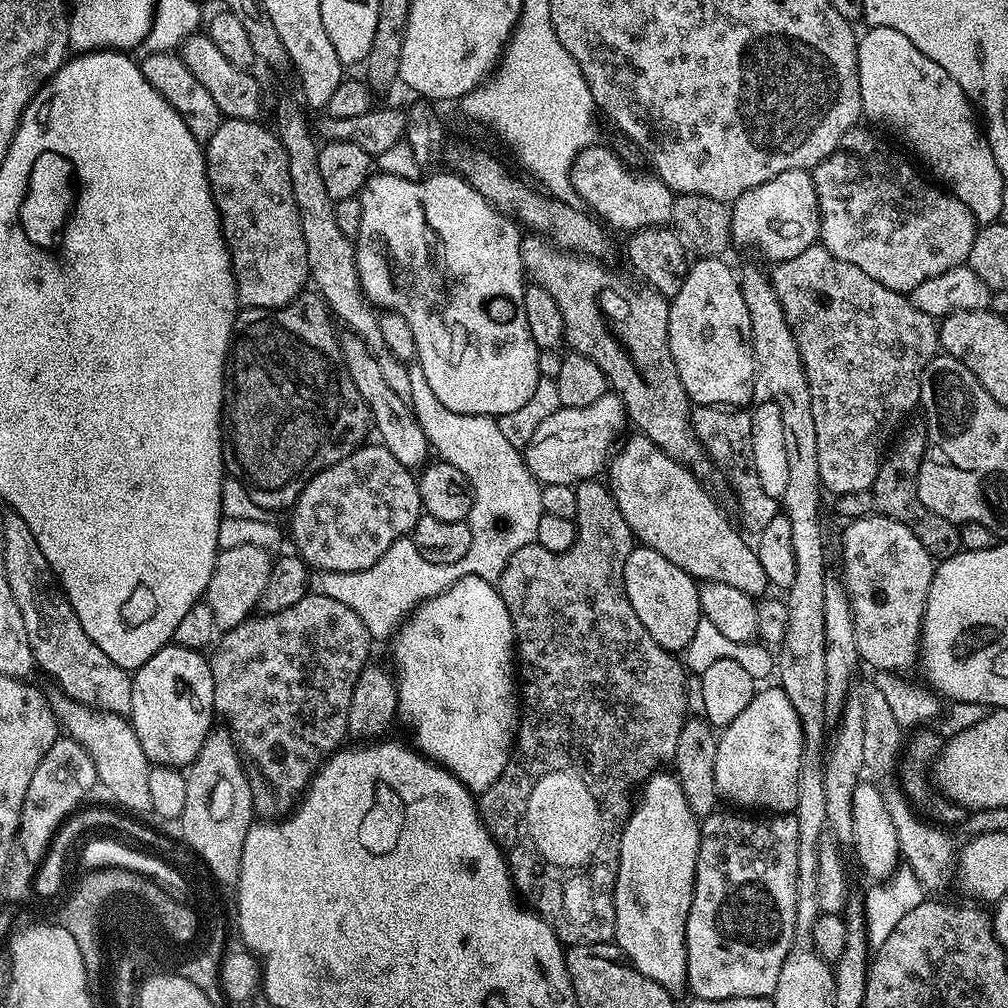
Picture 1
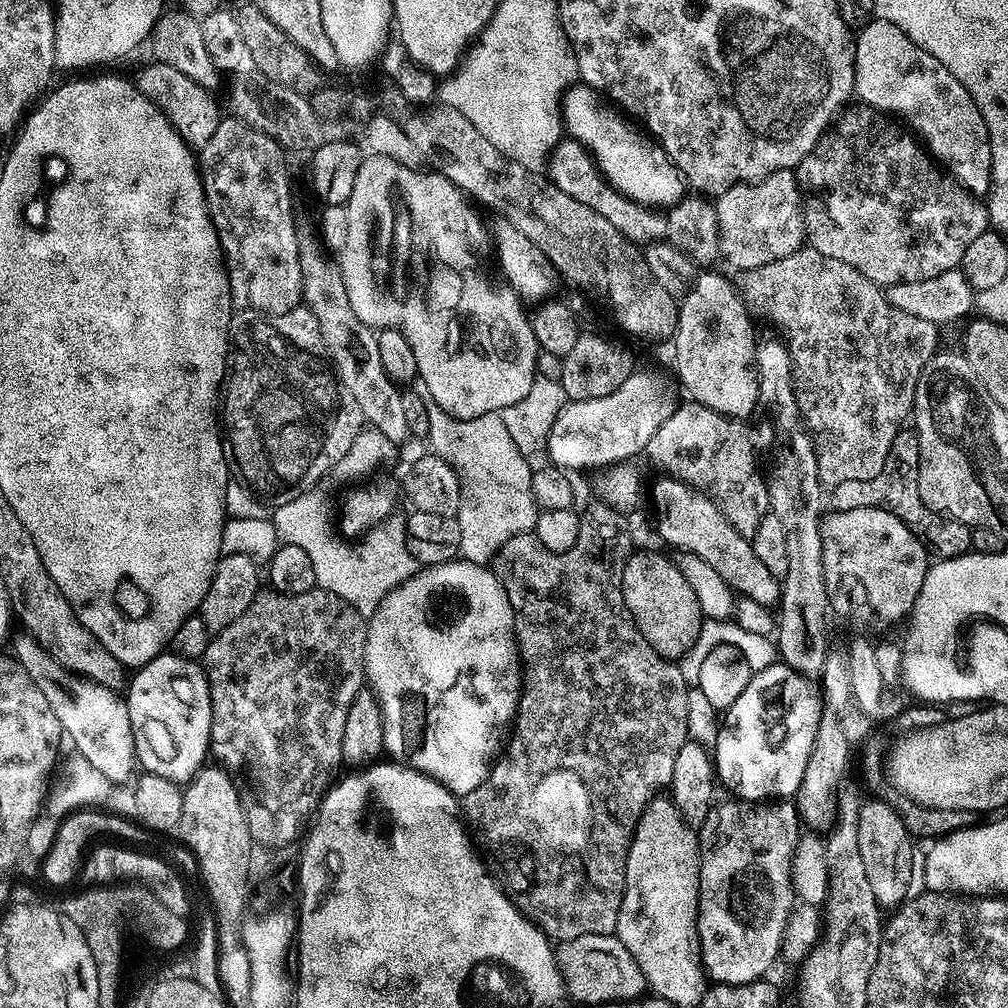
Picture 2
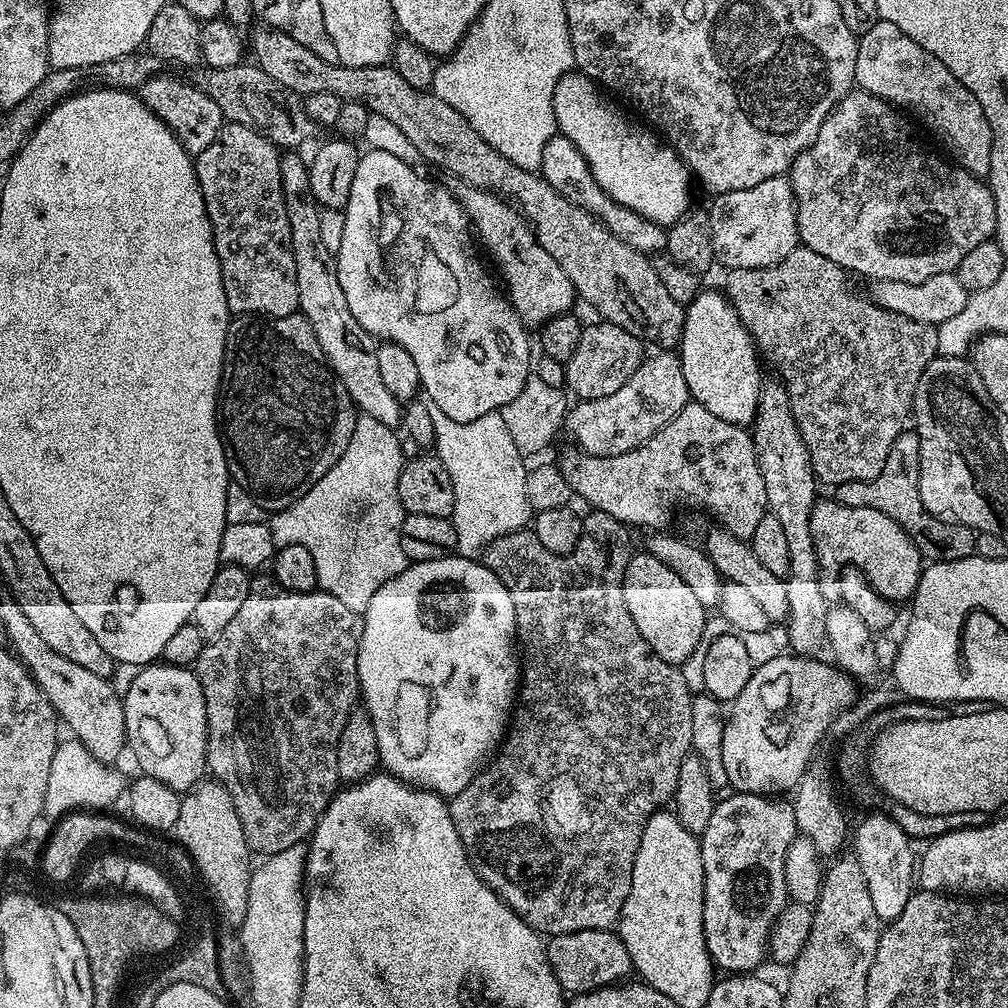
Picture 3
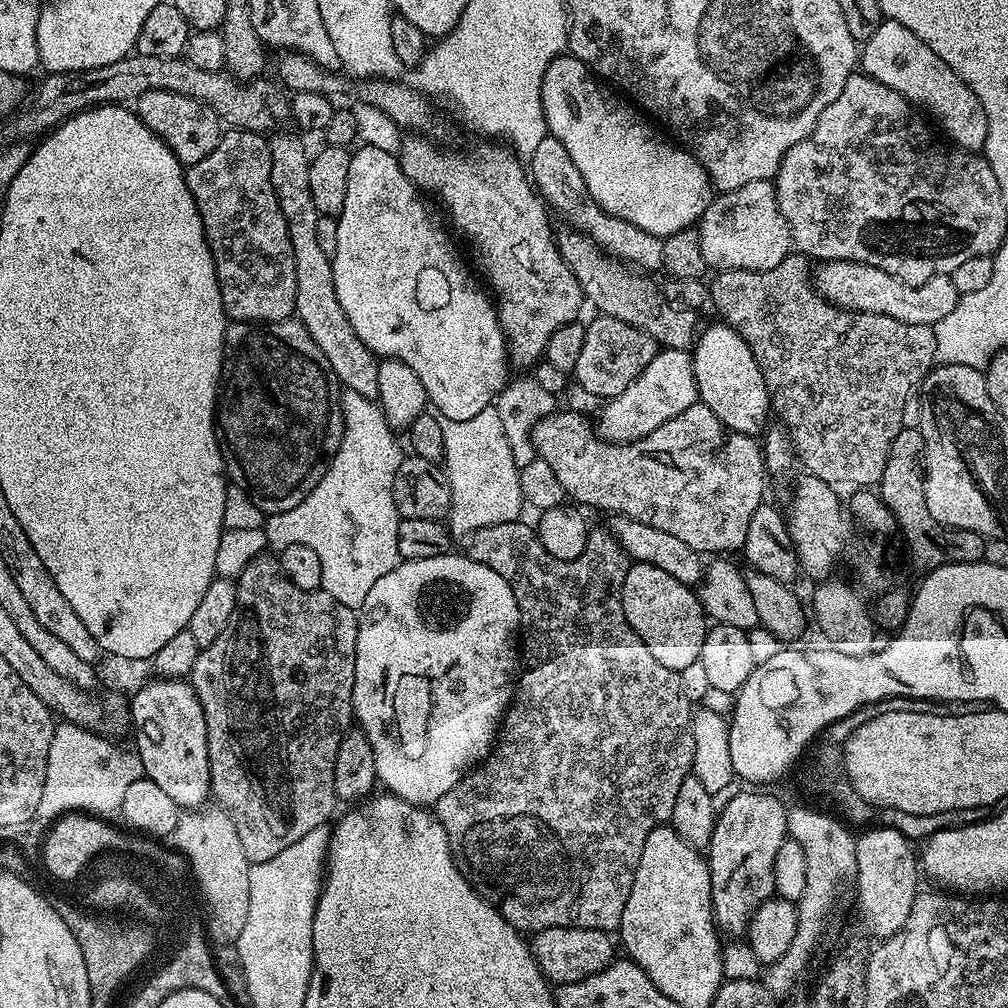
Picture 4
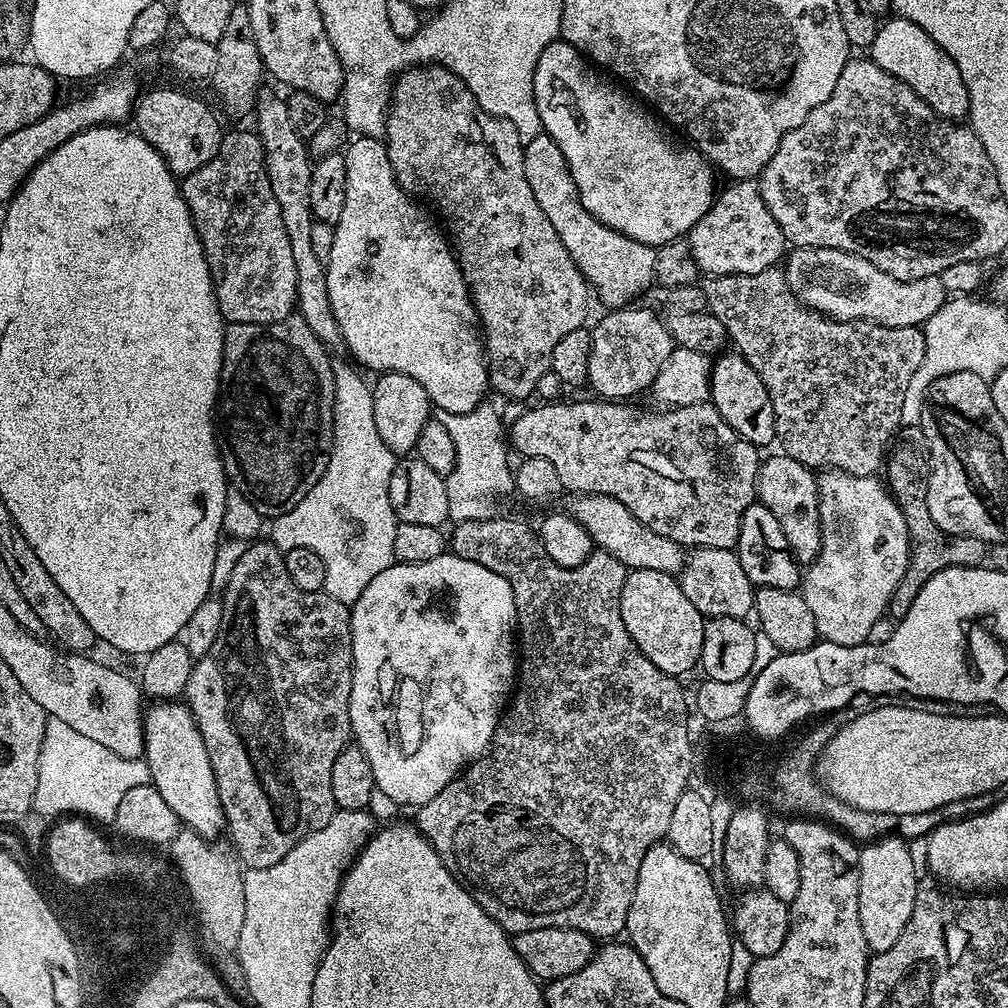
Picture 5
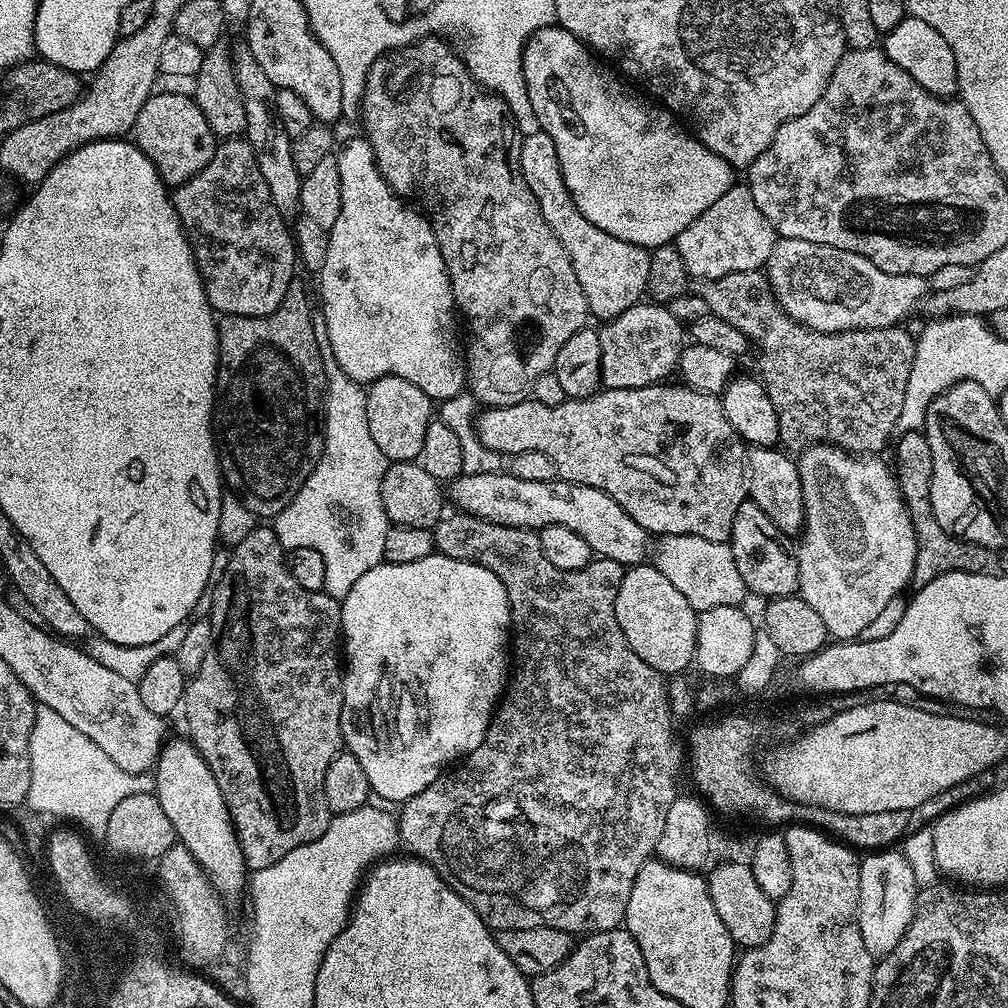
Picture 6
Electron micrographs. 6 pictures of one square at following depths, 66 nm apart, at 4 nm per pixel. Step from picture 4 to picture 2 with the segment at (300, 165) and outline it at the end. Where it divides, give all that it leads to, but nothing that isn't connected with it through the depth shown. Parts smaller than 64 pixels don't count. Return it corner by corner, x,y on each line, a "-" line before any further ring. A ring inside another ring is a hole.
304,218
296,221
298,238
298,262
302,266
303,303
318,318
318,330
324,343
327,359
334,365
336,376
354,394
354,402
362,410
365,421
383,434
385,441
399,446
410,433
406,426
406,413
402,410
402,392
389,380
382,366
382,354
378,350
377,333
367,328
354,314
350,298
346,298
346,286
335,267
328,262
326,248
318,235
318,228
-
326,254
326,255
325,255

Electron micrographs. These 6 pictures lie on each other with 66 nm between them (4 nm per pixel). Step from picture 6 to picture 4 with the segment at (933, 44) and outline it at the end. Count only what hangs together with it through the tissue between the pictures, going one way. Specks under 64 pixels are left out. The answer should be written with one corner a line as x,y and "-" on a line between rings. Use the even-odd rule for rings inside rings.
887,18
881,19
878,30
874,30
874,34
870,34
870,38
863,41
859,49
858,68
863,75
902,94
902,98
923,110
933,121
936,119
940,123
939,131
955,147
975,153
983,149
988,127
976,97
976,89
971,88
967,80
962,79
960,73
954,71
952,65
947,64
935,48
926,46
918,34
910,34
906,26

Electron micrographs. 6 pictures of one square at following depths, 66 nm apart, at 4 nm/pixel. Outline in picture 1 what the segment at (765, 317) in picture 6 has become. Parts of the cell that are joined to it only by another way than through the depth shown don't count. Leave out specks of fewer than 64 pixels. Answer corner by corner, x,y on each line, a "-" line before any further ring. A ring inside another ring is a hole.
822,246
802,250
802,254
789,260
779,261
773,268
776,269
771,269
770,279
774,286
774,294
778,294
778,302
786,314
786,322
798,342
806,382
810,386
810,406
814,414
814,434
818,438
818,474
821,485
827,491
829,488
830,491
836,492
837,497
865,492
874,482
874,478
878,478
878,470
884,462
886,449
889,447
894,433
901,427
900,419
912,407
915,409
919,405
920,379
924,368
938,354
940,333
937,321
933,317
927,316
922,310
918,310
918,306
914,306
905,293
890,290
886,286
882,286
882,282
874,282
874,278
870,278
870,274
865,274
861,268
850,262
842,262
842,258
834,258
834,254
830,254
830,250
826,250

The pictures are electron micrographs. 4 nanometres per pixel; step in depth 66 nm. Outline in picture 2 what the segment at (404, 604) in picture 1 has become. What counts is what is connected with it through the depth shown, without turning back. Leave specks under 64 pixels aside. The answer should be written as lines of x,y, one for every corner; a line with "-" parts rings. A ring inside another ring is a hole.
428,397
424,399
424,406
430,423
430,430
426,437
427,443
430,442
431,448
429,449
451,465
460,479
462,498
459,499
457,520
463,538
461,557
472,564
487,565
490,554
498,551
507,540
520,538
523,532
531,533
535,529
538,509
532,493
533,465
528,465
529,457
518,450
513,439
510,438
509,431
504,428
499,415
484,414
479,419
460,420
446,414
437,403
-
476,427
483,432
480,438
473,438
473,431
-
304,492
294,498
294,502
277,504
272,508
271,521
279,543
302,546
302,550
310,554
317,588
342,598
362,614
371,614
395,588
418,571
416,559
406,546
403,527
399,523
381,522
363,537
365,540
357,548
351,548
342,537
336,536
328,504
319,492

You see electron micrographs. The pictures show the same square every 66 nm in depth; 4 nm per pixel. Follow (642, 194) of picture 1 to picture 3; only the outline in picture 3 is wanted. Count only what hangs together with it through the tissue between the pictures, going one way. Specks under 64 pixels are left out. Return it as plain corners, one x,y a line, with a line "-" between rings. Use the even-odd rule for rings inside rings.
557,134
550,138
550,142
546,142
546,146
542,150
542,162
538,172
546,182
550,182
550,186
554,186
554,190
558,190
558,194
562,194
562,198
574,202
574,206
586,210
591,216
601,220
606,226
606,230
610,230
610,234
614,234
614,238
626,242
626,246
638,250
641,254
663,253
667,249
667,231
661,225
642,218
634,210
614,202
605,194
602,186
598,186
590,166
582,158
582,154
576,149
574,142
570,142
570,138

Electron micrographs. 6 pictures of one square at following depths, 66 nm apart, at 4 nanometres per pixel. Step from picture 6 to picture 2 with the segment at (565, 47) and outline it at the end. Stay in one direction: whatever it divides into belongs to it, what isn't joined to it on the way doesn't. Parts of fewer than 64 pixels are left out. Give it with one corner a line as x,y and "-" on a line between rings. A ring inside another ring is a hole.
583,82
571,85
564,93
562,115
567,135
592,155
600,175
623,196
657,210
671,209
684,199
686,181
664,149
631,119
621,115
595,88

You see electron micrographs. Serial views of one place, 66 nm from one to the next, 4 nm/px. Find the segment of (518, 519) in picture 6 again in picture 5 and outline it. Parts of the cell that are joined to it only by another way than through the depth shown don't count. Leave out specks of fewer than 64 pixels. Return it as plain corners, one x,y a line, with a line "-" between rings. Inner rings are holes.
576,494
569,500
572,501
566,505
568,515
582,524
599,551
618,558
618,562
622,562
625,568
676,574
684,567
686,549
678,542
670,542
670,538
662,538
662,534
650,530
650,526
638,522
638,518
634,518
634,514
630,514
630,510
622,506
622,502
600,494

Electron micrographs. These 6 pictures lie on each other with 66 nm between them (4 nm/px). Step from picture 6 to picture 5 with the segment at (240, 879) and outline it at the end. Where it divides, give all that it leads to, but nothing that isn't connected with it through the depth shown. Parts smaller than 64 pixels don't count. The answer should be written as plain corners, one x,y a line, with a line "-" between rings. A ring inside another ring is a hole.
156,702
151,705
152,709
144,712
144,755
143,763
150,770
152,783
166,798
170,810
178,814
181,825
187,831
196,832
205,840
212,842
217,839
219,832
225,831
224,811
218,798
218,790
214,782
214,770
210,766
210,754
206,754
206,746
202,742
202,734
196,725
196,719
192,711
184,702

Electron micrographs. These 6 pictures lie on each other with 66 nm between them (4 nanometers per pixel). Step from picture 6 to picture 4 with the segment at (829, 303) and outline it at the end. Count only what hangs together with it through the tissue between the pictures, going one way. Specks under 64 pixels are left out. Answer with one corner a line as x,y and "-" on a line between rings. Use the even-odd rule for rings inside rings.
825,260
815,269
816,291
839,308
849,308
852,312
873,312
898,318
898,322
914,322
935,326
950,310
954,310
958,294
954,290
951,275
935,276
925,284
907,284
886,270
878,270
869,264
859,264
853,260

